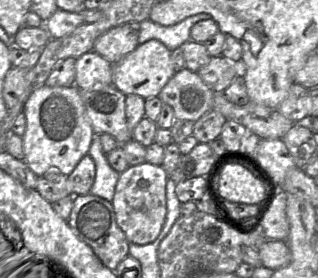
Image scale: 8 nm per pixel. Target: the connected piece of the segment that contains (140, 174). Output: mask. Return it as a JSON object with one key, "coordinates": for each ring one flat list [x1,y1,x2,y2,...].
{"coordinates":[[146,162,137,166,129,166,119,174,111,204,116,223,129,243,146,245,158,236,165,217,167,179,168,174,161,166]]}

